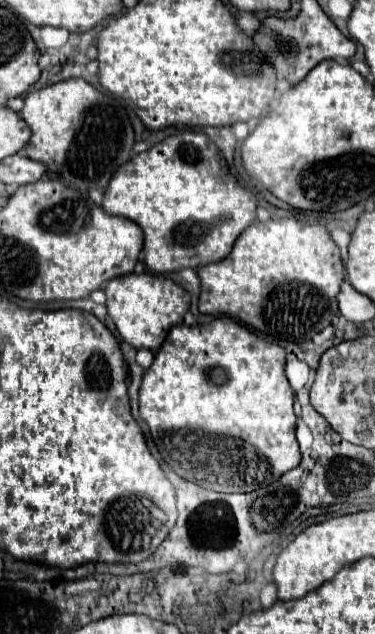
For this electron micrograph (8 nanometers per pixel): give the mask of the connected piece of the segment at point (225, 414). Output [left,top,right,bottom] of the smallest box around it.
[139,316,301,494]

